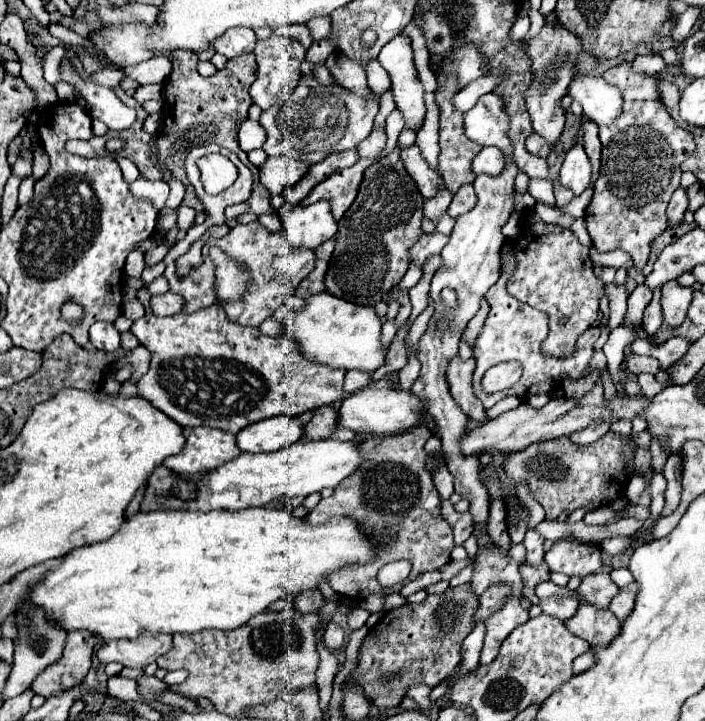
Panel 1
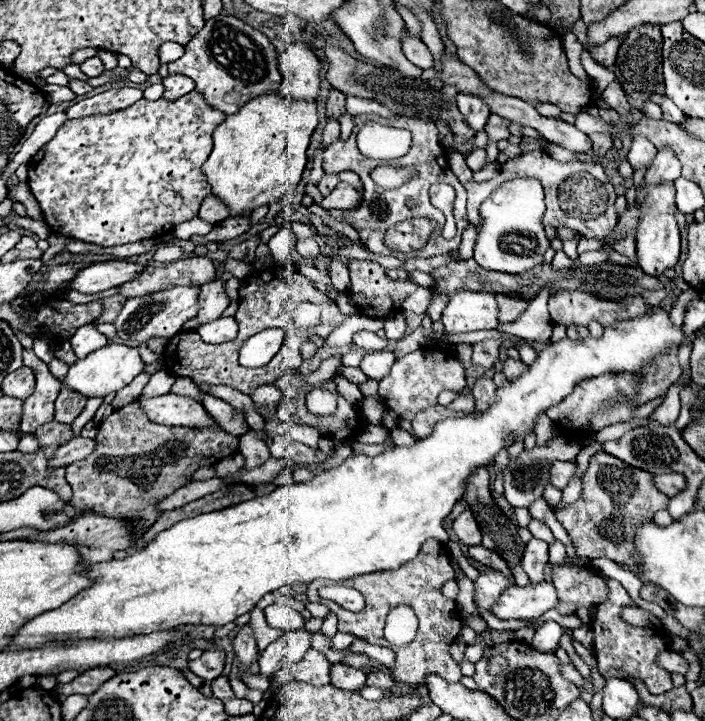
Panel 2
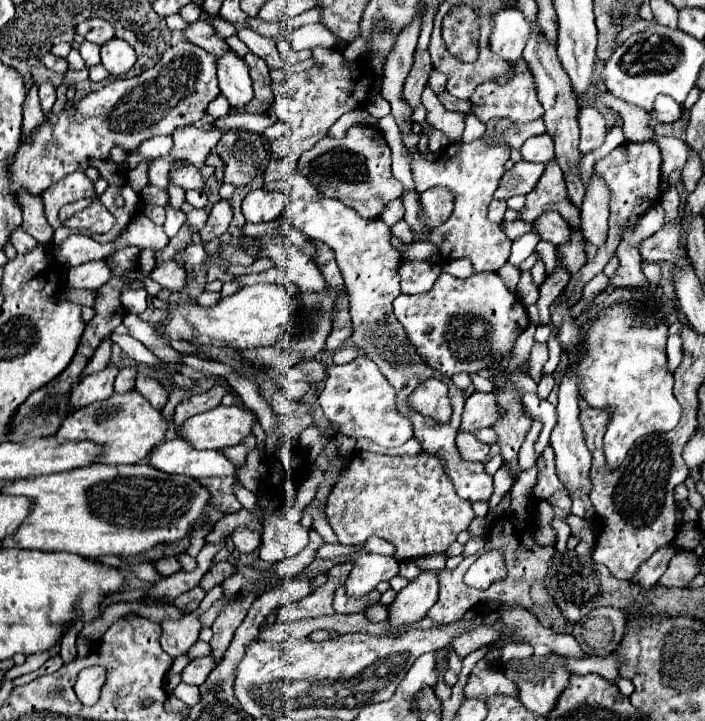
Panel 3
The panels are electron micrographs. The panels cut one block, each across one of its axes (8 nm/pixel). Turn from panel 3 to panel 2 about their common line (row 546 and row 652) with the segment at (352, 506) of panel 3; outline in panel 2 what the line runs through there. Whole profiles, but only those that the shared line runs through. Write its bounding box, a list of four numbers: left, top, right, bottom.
[308,538,462,684]

